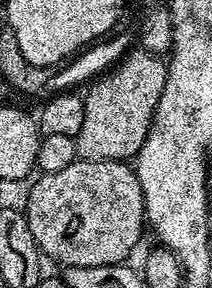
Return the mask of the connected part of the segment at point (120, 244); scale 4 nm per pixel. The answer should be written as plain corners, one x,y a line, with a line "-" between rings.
78,157
71,165
67,165
67,169
59,169
59,173
38,174
32,183
29,200
23,204
31,237
35,237
35,245
42,256
46,260
54,259
61,263
62,268
125,263
141,239
141,230
146,230
143,189
139,185
136,170
128,162

